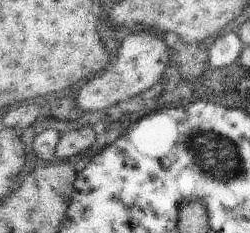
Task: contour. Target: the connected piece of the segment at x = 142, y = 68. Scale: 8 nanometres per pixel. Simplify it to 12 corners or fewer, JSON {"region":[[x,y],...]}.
{"region":[[140,29],[88,79],[76,107],[100,113],[154,87],[170,49]]}

